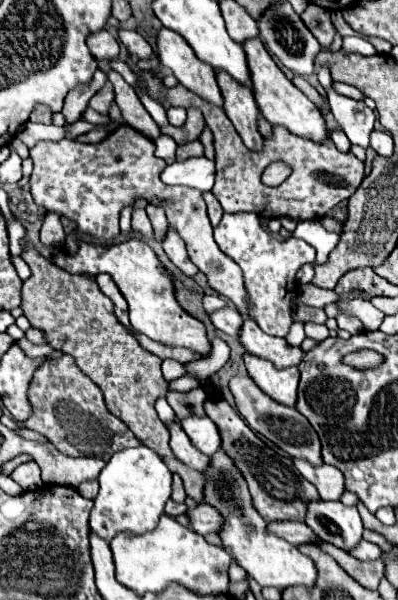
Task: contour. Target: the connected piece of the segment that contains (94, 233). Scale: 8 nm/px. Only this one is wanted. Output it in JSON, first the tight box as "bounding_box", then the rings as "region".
{"bounding_box":[29,124,247,316],"region":[[[123,124],[97,144],[83,144],[67,138],[57,142],[43,140],[31,148],[31,160],[35,168],[29,178],[29,186],[35,204],[77,224],[75,232],[65,240],[65,252],[73,254],[79,248],[79,234],[101,242],[113,242],[119,236],[119,212],[125,206],[133,206],[137,198],[143,198],[147,204],[161,206],[165,210],[169,226],[181,234],[187,244],[189,258],[207,276],[209,286],[233,300],[243,316],[247,314],[241,268],[233,260],[227,260],[227,254],[217,248],[201,192],[161,182],[159,176],[167,162],[155,156],[155,144],[145,134]]]}

